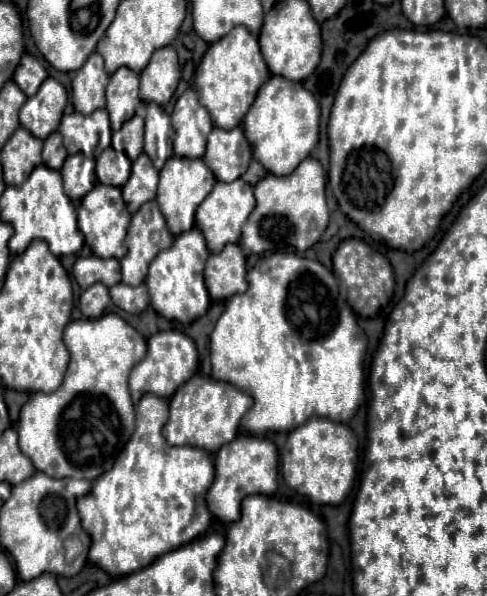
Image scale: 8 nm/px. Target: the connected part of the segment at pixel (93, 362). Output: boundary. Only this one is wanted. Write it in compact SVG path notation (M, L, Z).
M107 313L97 319L71 321L65 327L63 341L71 353L65 379L57 391L33 393L29 401L21 407L17 427L19 447L33 461L35 469L47 473L49 477L83 477L93 481L113 465L113 461L135 431L135 409L129 395L127 379L131 367L141 361L141 357L145 357L147 341L115 313Z

